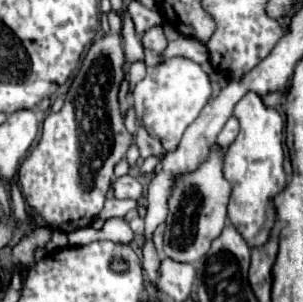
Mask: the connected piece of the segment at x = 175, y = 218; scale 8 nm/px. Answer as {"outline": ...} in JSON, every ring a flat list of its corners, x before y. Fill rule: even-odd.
{"outline":[[219,147,211,149,209,159,193,173,179,177,173,193,169,197,169,215,167,215,167,231,165,231,165,247,163,253,179,263,195,263,199,261,211,247,211,241,223,231,227,225,227,201,231,193,229,181,225,181,221,173,223,151]]}

